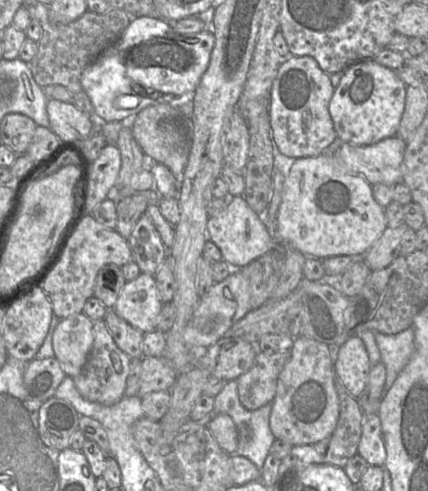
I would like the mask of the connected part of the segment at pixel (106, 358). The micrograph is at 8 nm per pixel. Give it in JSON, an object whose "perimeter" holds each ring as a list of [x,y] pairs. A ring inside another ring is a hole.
{"perimeter":[[[105,320],[93,321],[94,341],[88,359],[81,372],[72,377],[74,384],[83,398],[105,406],[111,406],[125,395],[126,379],[132,359],[115,343]]]}

